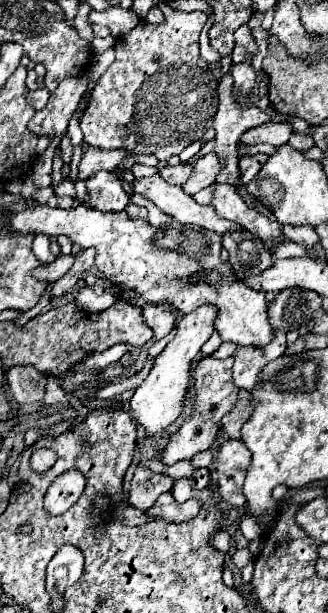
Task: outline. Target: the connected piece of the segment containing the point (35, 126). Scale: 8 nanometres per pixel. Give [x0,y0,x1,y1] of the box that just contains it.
[28,74,88,138]

